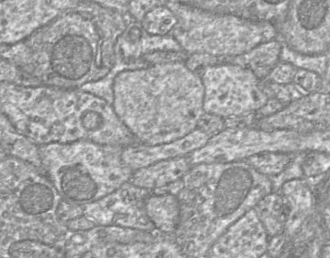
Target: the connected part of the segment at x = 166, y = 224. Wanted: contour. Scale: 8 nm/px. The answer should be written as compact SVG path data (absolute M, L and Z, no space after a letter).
M169 192L165 195L150 195L145 200L147 215L161 235L173 235L179 222L179 201Z

